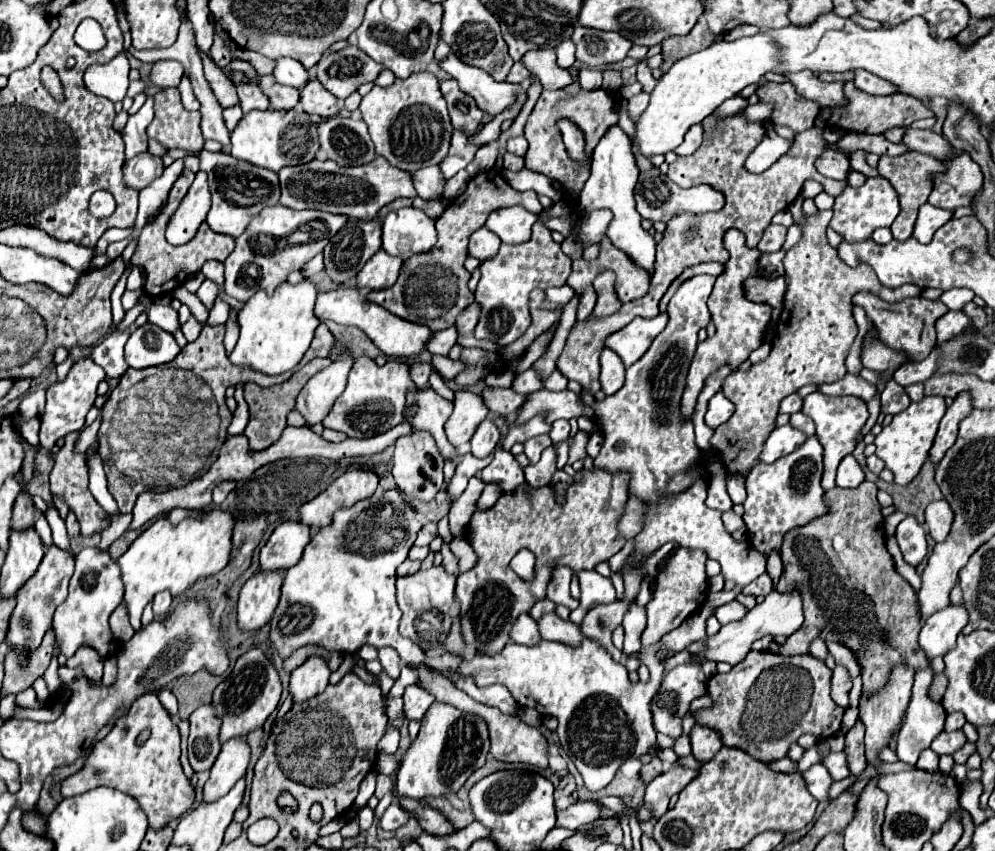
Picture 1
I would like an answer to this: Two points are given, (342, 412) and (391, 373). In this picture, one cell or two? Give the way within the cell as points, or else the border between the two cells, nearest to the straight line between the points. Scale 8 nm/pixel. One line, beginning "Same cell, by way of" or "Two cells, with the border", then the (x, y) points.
Same cell, by way of (371, 393)

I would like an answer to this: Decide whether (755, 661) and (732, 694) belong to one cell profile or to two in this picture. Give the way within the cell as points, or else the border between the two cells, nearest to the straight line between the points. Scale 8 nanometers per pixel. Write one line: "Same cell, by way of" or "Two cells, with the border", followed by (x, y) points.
Same cell, by way of (752, 674)

